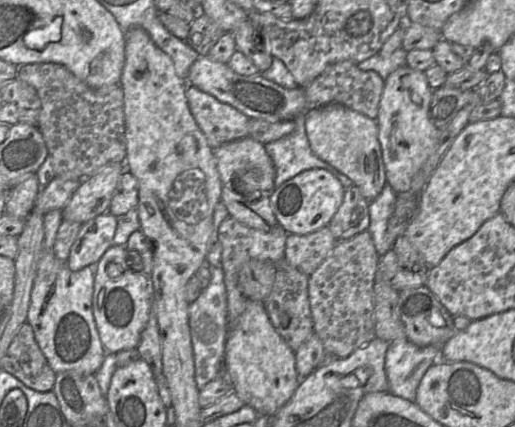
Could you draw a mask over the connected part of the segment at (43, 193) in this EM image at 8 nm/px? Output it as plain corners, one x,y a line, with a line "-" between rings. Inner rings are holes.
55,176
47,186
41,187
32,211
44,216
53,209
62,210
80,185
80,180

